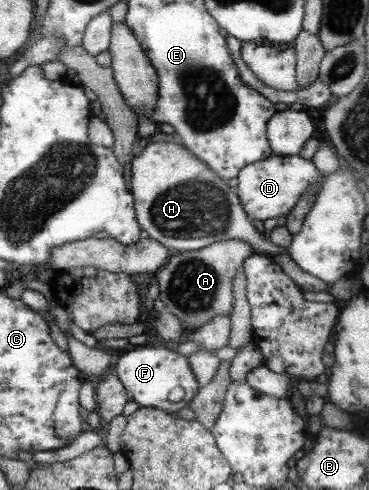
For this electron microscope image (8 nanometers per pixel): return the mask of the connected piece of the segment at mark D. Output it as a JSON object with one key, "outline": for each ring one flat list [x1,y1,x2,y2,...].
{"outline":[[273,154,270,158,245,166,237,178,236,190,249,217,263,221,290,214,301,202,300,196,306,191,314,191,314,195,318,196,322,183,326,182,326,174,317,168,313,160,305,159,300,154,283,157]]}

